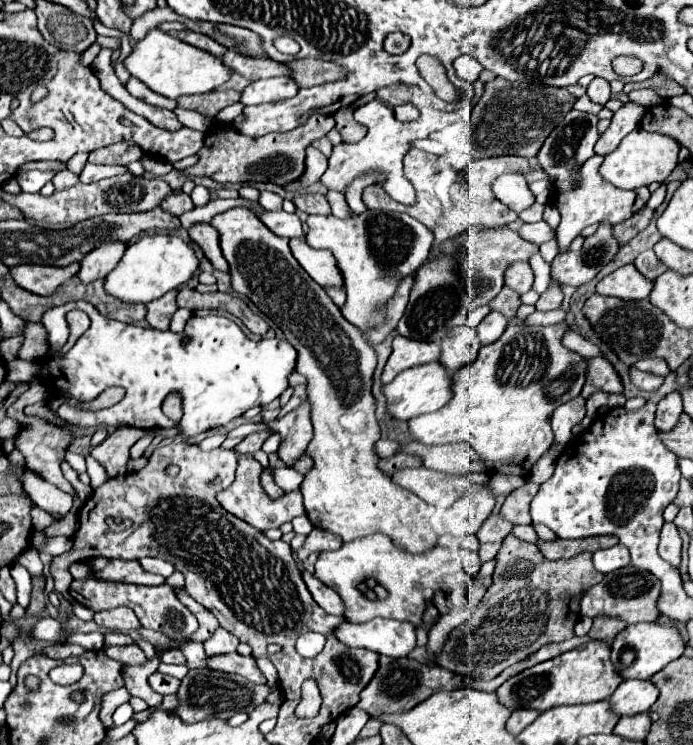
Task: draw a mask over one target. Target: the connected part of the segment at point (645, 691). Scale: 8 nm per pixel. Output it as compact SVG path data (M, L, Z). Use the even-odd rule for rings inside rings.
M623 681L617 691L609 697L611 709L617 715L637 715L649 711L649 707L657 701L659 689L651 681Z

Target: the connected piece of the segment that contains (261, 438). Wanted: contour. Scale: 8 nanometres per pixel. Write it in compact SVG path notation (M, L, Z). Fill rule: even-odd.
M257 431L257 433L251 433L251 435L247 435L247 437L235 447L235 451L237 451L239 455L255 453L257 449L261 449L261 445L265 443L267 437L269 437L269 431Z

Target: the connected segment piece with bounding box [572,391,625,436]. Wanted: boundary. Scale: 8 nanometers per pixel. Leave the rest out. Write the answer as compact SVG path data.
M597 391L593 393L589 399L586 401L586 415L581 421L572 429L572 434L574 436L581 435L585 429L589 428L589 425L595 421L597 416L597 409L599 407L621 407L625 405L625 397L623 395L613 395L613 393L605 393L605 391Z

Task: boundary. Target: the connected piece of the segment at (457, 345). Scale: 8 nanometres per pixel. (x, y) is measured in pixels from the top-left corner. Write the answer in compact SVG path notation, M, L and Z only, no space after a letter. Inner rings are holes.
M459 326L458 330L451 330L442 341L441 363L453 373L459 367L475 361L481 346L484 345L477 339L477 327Z

